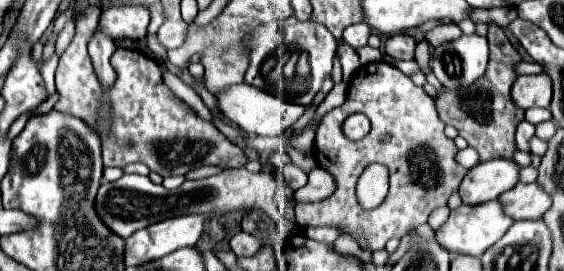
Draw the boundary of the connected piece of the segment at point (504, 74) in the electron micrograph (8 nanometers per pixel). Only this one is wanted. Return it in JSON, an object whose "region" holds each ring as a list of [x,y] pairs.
{"region":[[[489,22],[487,40],[491,54],[485,74],[467,88],[441,88],[435,98],[439,118],[459,130],[459,136],[463,136],[469,146],[479,152],[481,162],[493,158],[511,158],[515,150],[515,128],[525,118],[525,110],[517,108],[511,100],[511,84],[519,76],[515,68],[521,62],[521,56],[511,46],[503,28],[495,22]]]}

